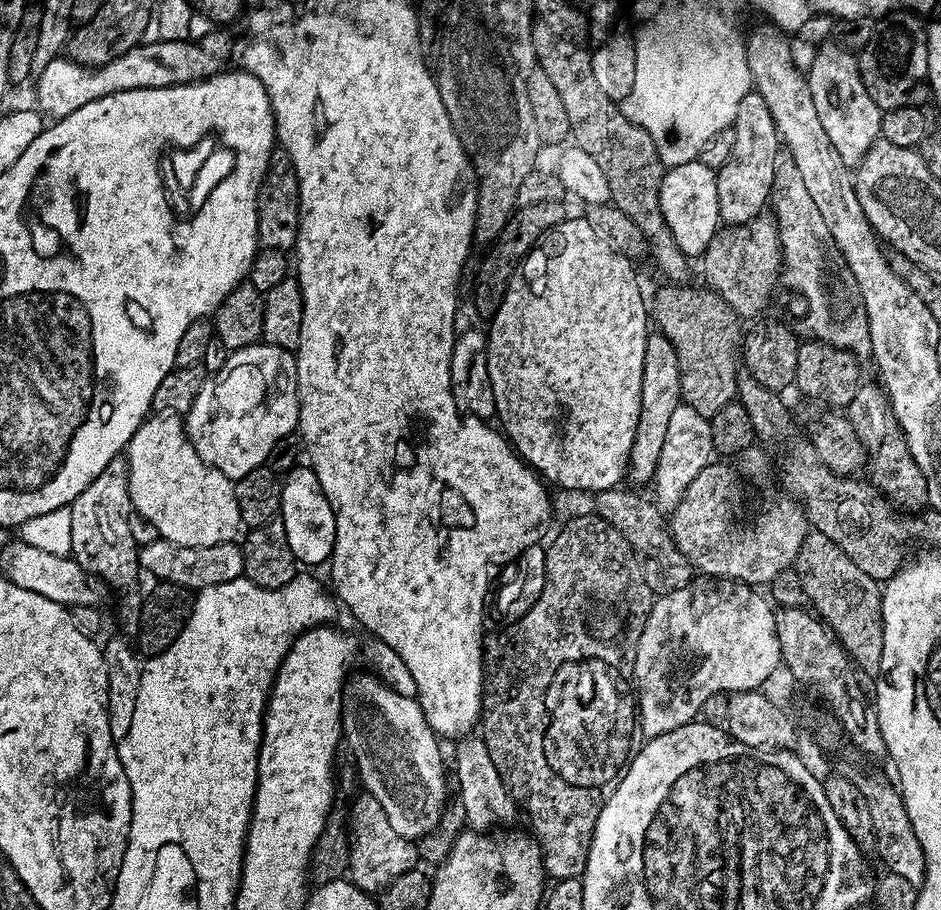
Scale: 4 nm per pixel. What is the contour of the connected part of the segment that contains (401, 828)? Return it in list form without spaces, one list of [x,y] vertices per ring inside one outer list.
[[[375,674],[355,676],[344,685],[344,709],[340,715],[346,748],[348,744],[356,759],[360,780],[368,787],[365,788],[367,795],[382,802],[382,810],[386,810],[390,826],[394,826],[402,838],[419,841],[419,836],[428,836],[439,826],[440,811],[444,808],[444,756],[440,753],[441,741],[426,722],[419,700],[398,694],[398,690],[391,688]]]

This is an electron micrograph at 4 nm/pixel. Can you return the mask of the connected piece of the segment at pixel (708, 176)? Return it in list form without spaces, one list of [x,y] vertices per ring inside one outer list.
[[[691,160],[682,166],[667,169],[660,183],[660,209],[666,218],[666,226],[670,226],[674,242],[678,242],[685,256],[703,257],[722,224],[718,210],[716,172],[701,160]]]

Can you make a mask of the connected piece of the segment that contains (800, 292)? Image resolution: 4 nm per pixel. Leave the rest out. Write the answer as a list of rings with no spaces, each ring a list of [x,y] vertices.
[[[787,154],[776,161],[770,212],[780,236],[783,283],[788,283],[794,290],[792,292],[808,304],[808,315],[802,320],[803,335],[835,348],[844,348],[857,358],[867,357],[872,351],[872,342],[860,289],[856,287],[830,234],[830,226],[826,226],[814,198],[810,198],[806,191],[798,166],[794,166]]]

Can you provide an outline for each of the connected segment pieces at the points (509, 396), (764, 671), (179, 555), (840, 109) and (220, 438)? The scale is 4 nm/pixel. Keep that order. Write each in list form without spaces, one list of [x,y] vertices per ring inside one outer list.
[[[565,218],[546,230],[542,238],[538,238],[538,242],[528,251],[516,273],[512,275],[503,302],[496,305],[491,313],[492,325],[486,328],[486,335],[490,386],[494,390],[496,403],[495,419],[500,420],[499,427],[516,455],[529,468],[539,473],[549,485],[557,484],[560,488],[573,488],[576,492],[595,494],[617,487],[625,479],[630,450],[634,446],[634,430],[638,430],[638,414],[642,402],[642,358],[646,354],[646,338],[650,331],[650,308],[646,303],[646,296],[644,300],[640,293],[640,284],[636,281],[636,272],[632,268],[635,268],[633,261],[620,252],[610,250],[610,246],[606,246],[606,242],[602,242],[602,238],[594,234],[590,222],[583,218]]]
[[[700,578],[659,597],[652,605],[650,618],[632,658],[639,731],[651,738],[678,730],[700,716],[700,708],[710,694],[751,692],[764,686],[772,671],[782,664],[775,621],[772,600],[763,591],[734,580]]]
[[[163,538],[139,549],[140,566],[156,582],[177,584],[183,588],[199,590],[210,586],[222,586],[222,582],[234,582],[244,576],[244,549],[239,543],[227,540],[218,546],[182,546]]]
[[[836,42],[828,43],[820,47],[814,58],[814,66],[810,66],[806,75],[810,94],[814,98],[814,106],[818,109],[818,119],[822,121],[822,127],[826,129],[826,135],[830,137],[834,150],[838,150],[842,162],[846,162],[848,169],[852,170],[862,162],[862,158],[880,135],[880,113],[882,109],[874,102],[874,98],[870,98],[870,94],[866,94],[866,86],[862,82],[862,74],[860,73],[859,59],[851,51],[840,47]]]
[[[257,342],[245,348],[229,351],[228,360],[221,368],[215,369],[214,375],[216,377],[213,380],[205,379],[201,383],[198,394],[194,398],[194,406],[190,406],[190,410],[186,413],[188,442],[194,446],[194,450],[203,458],[205,464],[209,464],[211,468],[217,468],[225,478],[235,482],[242,479],[246,474],[250,474],[250,470],[261,467],[267,461],[268,455],[274,450],[278,441],[293,435],[297,431],[300,423],[300,399],[298,398],[298,382],[296,381],[296,358],[293,353],[282,350],[278,346]]]

